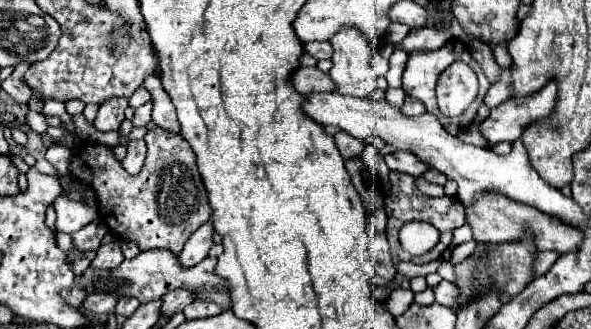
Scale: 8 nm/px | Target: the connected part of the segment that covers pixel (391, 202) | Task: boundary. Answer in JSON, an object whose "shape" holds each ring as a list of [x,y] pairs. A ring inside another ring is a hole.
{"shape":[[[390,171],[390,191],[386,195],[386,213],[388,213],[388,225],[386,225],[386,235],[388,235],[388,241],[390,241],[390,249],[392,253],[398,255],[400,261],[412,261],[412,263],[430,263],[430,261],[436,261],[440,257],[440,253],[450,245],[452,241],[452,231],[460,225],[464,225],[464,207],[460,205],[460,201],[456,201],[456,197],[428,197],[428,195],[422,195],[416,185],[414,185],[414,177],[412,175],[404,175],[404,173],[396,173],[396,171]],[[408,221],[428,221],[432,223],[438,231],[440,231],[440,241],[434,245],[434,249],[430,249],[430,253],[426,255],[420,255],[420,257],[414,257],[410,253],[406,253],[402,247],[400,247],[400,241],[398,241],[398,231],[404,223]]]}

